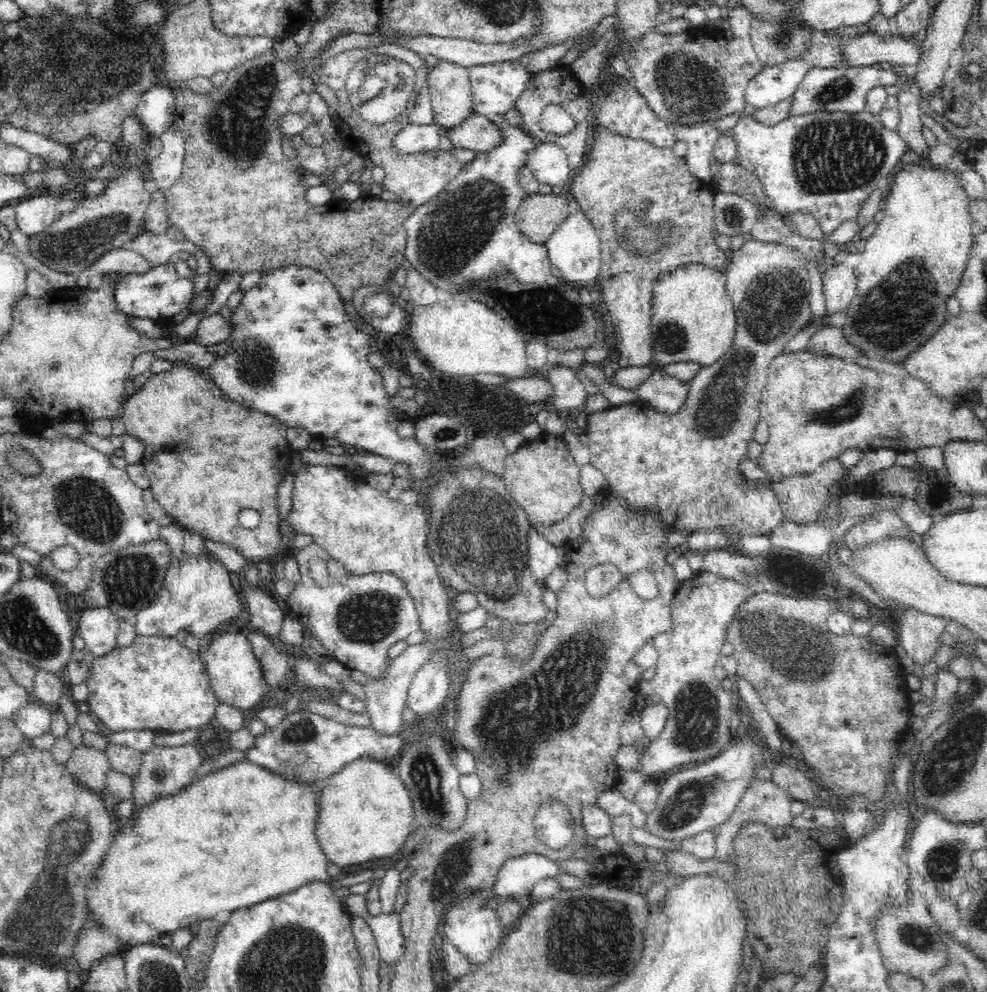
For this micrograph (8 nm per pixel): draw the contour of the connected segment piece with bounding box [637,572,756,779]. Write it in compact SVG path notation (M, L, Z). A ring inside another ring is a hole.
M708 572L694 575L677 588L670 602L672 630L651 638L659 654L656 674L650 680L637 682L640 696L658 694L668 710L662 732L642 749L638 772L659 779L681 767L715 757L735 738L730 733L732 696L722 689L715 668L722 657L720 650L729 622L744 600L754 594L755 590L747 586Z

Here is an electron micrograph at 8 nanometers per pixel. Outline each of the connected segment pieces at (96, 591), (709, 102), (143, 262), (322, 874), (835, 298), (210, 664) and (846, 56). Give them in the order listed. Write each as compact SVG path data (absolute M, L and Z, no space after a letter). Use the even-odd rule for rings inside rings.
M159 538L138 546L120 548L116 552L108 552L94 562L93 578L88 588L81 595L90 608L109 608L120 619L120 622L137 616L152 600L158 598L160 588L165 584L168 568L170 568L172 551L168 544Z
M741 7L736 11L731 11L731 15L730 25L735 32L733 39L726 39L715 30L691 28L682 34L664 35L650 32L638 40L630 40L630 42L620 40L618 42L618 56L621 56L630 65L635 87L659 117L666 119L669 123L693 125L706 121L716 121L744 109L747 84L764 66L751 43L751 14Z
M125 247L104 252L96 262L92 262L88 266L88 270L96 270L96 272L103 275L115 272L146 274L153 267L152 263L149 263L142 255Z
M244 759L226 768L220 768L218 772L209 773L196 779L193 784L185 787L182 791L176 792L175 796L163 797L154 800L151 804L145 805L136 819L119 821L114 834L114 842L110 846L110 852L98 870L94 886L94 896L88 900L88 906L92 910L91 926L102 926L110 930L110 933L120 936L122 950L139 944L158 942L161 936L171 935L178 929L187 928L198 920L210 920L220 916L227 916L236 910L247 908L250 905L259 904L263 900L288 894L296 888L312 882L327 881L330 876L327 873L328 859L323 854L319 841L317 840L316 820L318 820L319 809L316 804L319 800L319 792L327 786L322 780L318 784L305 784L289 780L281 774L271 772L260 765Z
M830 262L822 274L823 291L826 296L826 316L834 316L838 312L844 312L854 301L857 293L858 277L855 268L846 267L843 263L834 264Z
M216 632L209 642L204 661L210 688L220 703L230 704L242 711L252 711L264 698L268 684L262 672L262 665L253 653L253 646L244 633Z
M867 31L842 44L842 63L850 67L872 66L876 62L916 67L920 62L920 43L917 37L880 36Z

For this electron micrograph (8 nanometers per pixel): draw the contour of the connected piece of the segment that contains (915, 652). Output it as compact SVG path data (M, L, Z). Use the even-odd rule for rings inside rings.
M903 608L900 635L896 640L915 665L924 666L936 656L936 650L942 646L940 633L945 630L945 621L942 617L930 616L913 608Z

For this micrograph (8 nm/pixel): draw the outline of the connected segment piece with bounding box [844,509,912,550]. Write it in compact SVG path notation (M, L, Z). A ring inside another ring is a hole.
M882 509L874 515L865 516L865 519L850 525L844 536L846 548L858 550L864 544L878 542L888 536L899 536L900 538L912 538L912 531L902 521L902 517L893 514L894 509Z

